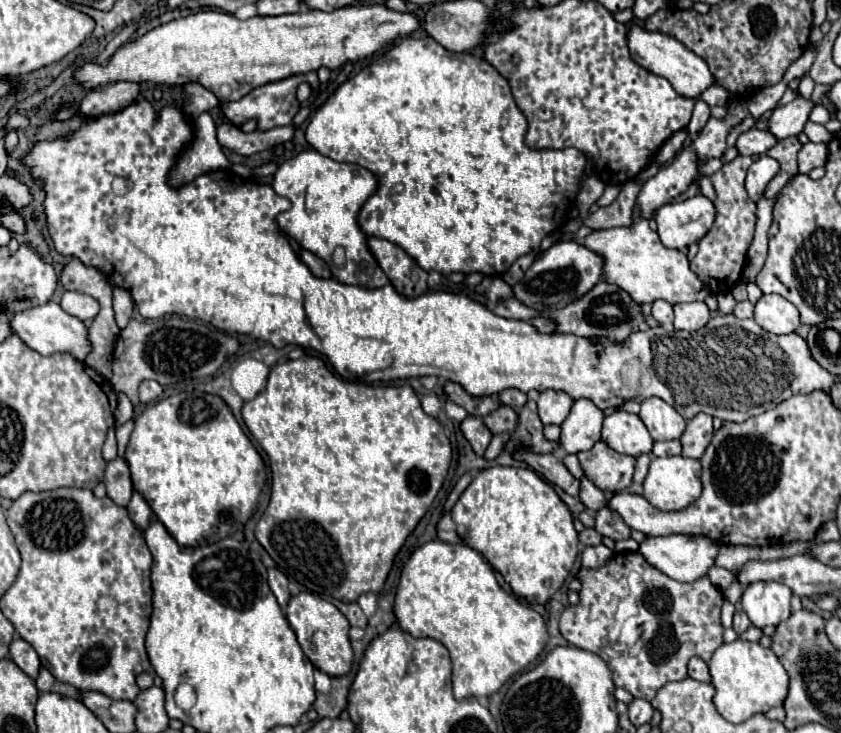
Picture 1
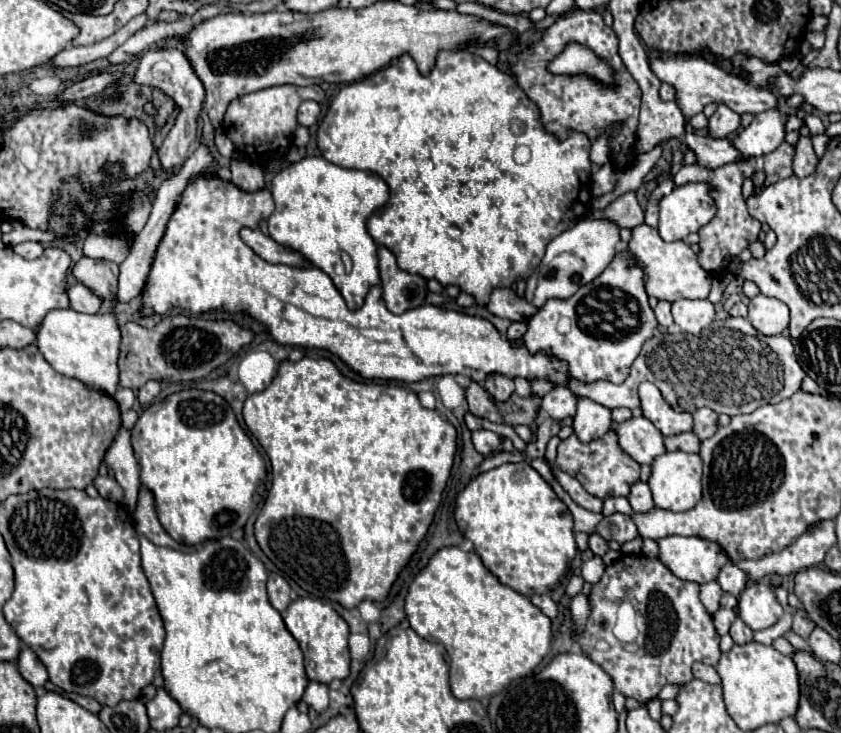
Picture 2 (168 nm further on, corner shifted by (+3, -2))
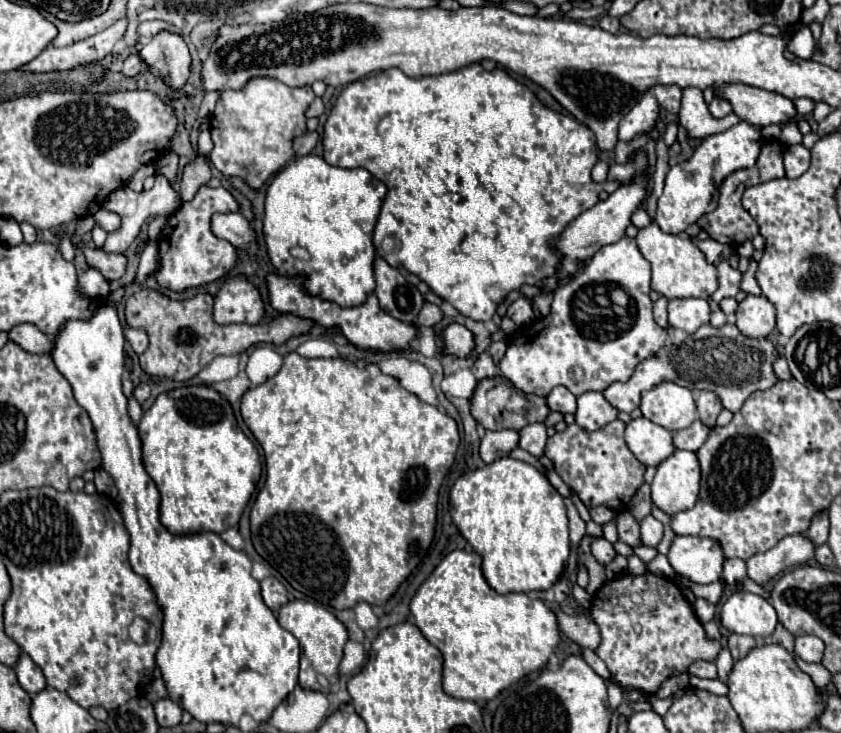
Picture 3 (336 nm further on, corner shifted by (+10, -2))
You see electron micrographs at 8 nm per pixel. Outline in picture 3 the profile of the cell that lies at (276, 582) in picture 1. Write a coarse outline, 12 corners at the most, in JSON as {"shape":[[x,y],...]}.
{"shape":[[268,577],[262,583],[264,603],[278,611],[286,601],[286,587]]}

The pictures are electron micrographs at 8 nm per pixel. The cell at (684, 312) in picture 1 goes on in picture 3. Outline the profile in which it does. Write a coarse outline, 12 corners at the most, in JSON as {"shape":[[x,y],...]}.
{"shape":[[672,299],[668,323],[696,333],[708,323],[706,299]]}

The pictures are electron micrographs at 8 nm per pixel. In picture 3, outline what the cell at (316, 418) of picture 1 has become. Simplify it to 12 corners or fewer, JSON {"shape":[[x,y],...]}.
{"shape":[[284,355],[240,413],[252,543],[384,605],[434,537],[456,421],[376,365]]}

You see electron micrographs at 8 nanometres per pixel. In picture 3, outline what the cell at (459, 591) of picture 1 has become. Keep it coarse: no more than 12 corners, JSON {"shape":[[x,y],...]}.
{"shape":[[448,553],[410,601],[444,691],[490,701],[540,669],[556,617]]}

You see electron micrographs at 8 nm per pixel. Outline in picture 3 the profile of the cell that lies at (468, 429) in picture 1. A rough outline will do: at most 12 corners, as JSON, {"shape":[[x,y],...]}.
{"shape":[[510,429],[486,431],[480,457],[492,463],[518,445],[518,433]]}

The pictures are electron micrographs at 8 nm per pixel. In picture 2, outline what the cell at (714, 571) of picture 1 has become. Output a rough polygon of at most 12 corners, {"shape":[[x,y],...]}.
{"shape":[[733,561],[721,569],[717,581],[723,591],[739,593],[749,575]]}

